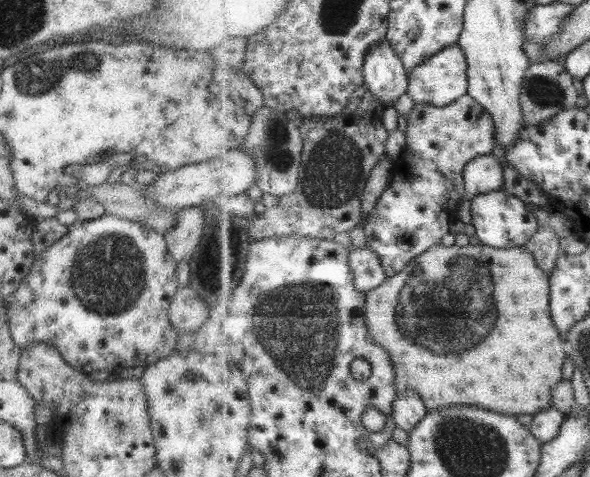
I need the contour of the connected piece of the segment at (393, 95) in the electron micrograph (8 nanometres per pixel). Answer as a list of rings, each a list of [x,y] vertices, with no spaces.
[[[387,39],[368,54],[363,74],[364,84],[386,107],[392,107],[402,95],[407,95],[410,75]]]

